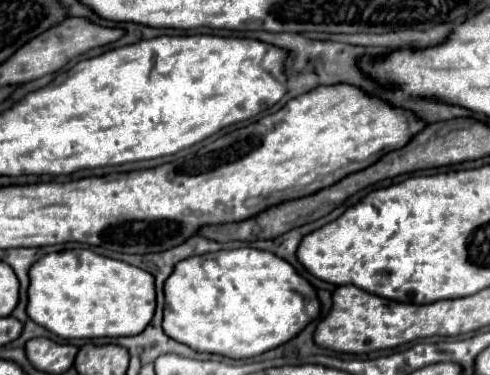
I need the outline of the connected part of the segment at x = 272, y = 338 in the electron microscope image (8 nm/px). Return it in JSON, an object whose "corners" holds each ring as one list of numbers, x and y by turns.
{"corners":[[253,247,217,251,179,261,177,269,165,281,163,329,169,337,189,345,195,351,217,353,231,359,247,359,275,349,297,337,321,313,317,289,301,277,291,263]]}

